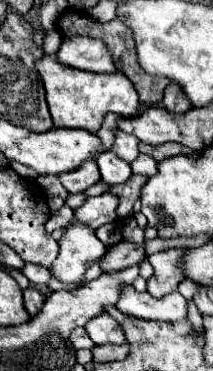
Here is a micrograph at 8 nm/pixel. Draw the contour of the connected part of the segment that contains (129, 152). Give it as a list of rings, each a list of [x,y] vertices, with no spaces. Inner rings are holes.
[[[114,129],[114,137],[116,139],[114,139],[114,145],[112,145],[112,151],[120,159],[132,163],[140,155],[140,151],[138,151],[138,139],[134,135],[128,135],[128,133],[118,131],[118,129]]]

